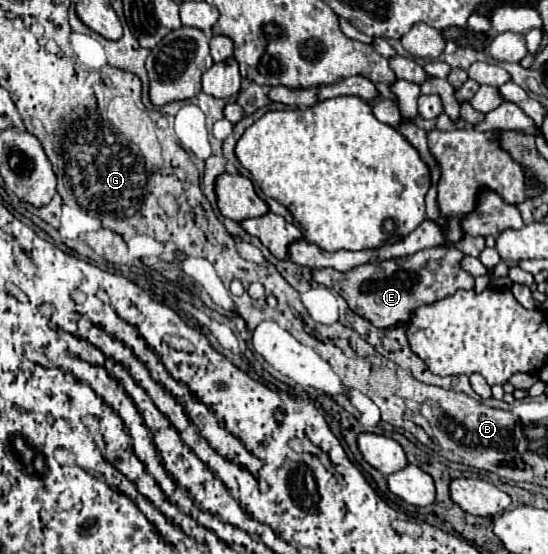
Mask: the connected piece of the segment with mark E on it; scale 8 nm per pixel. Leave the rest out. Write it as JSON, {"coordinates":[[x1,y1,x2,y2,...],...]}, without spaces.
{"coordinates":[[436,246,420,250,406,258,372,262,370,266,348,270,346,274,330,268,320,268,314,272,314,280,318,284,334,288,348,302,350,310,366,318,372,326,380,330,390,330,396,324,408,326,410,314,418,306,434,304,458,290,472,290,474,276,460,266,462,258,464,252,460,252,456,246]]}

